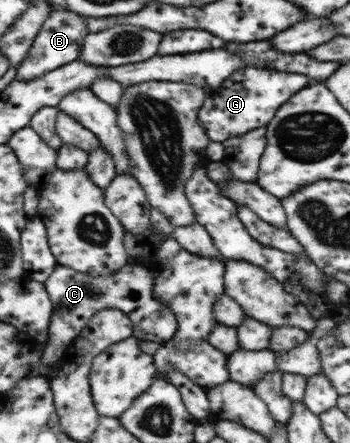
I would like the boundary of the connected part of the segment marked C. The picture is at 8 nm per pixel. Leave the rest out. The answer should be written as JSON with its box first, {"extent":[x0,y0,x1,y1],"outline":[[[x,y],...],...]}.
{"extent":[38,263,177,377],"outline":[[[127,263],[120,271],[114,272],[113,275],[109,276],[89,276],[67,266],[55,266],[55,269],[44,283],[48,298],[53,304],[53,316],[49,328],[49,340],[45,343],[45,348],[42,350],[38,376],[49,377],[52,374],[52,369],[56,364],[64,360],[63,354],[68,346],[88,327],[97,311],[118,309],[121,312],[125,312],[131,318],[133,326],[135,326],[135,337],[138,340],[161,344],[173,338],[173,335],[177,333],[177,320],[175,314],[173,314],[174,312],[169,310],[167,306],[163,306],[156,299],[156,296],[153,296],[153,288],[156,287],[156,276],[157,273],[154,268],[150,269],[134,263]]]}

